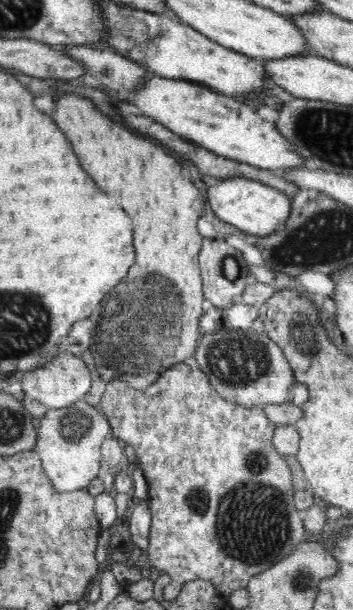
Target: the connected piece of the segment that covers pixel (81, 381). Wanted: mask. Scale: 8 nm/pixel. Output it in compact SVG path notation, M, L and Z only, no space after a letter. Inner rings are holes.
M60 354L51 359L46 367L38 367L37 370L29 371L21 381L25 396L34 401L41 402L48 409L61 409L72 406L75 402L84 398L91 386L87 364L81 358L73 354Z

